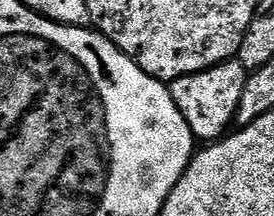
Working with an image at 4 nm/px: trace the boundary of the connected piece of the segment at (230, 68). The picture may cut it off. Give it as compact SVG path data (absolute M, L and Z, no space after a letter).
M231 60L195 74L180 76L169 83L172 100L176 108L180 108L188 128L194 133L199 143L213 143L231 129L234 116L240 106L240 96L244 96L244 84L247 77L246 67L237 60Z

